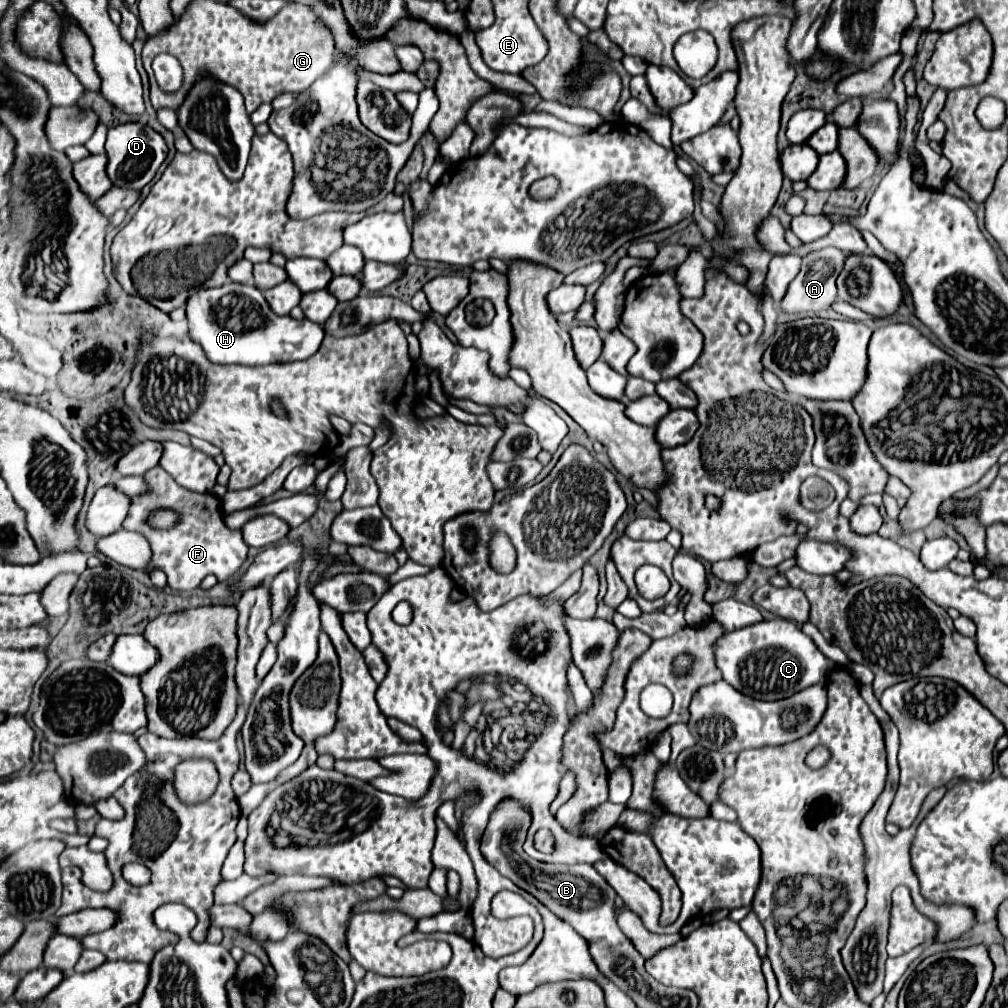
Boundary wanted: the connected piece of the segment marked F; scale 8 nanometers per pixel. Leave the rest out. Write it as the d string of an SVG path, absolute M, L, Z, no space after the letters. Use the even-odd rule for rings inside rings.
M162 468L148 470L144 474L144 482L148 490L130 498L130 510L122 524L124 530L138 532L150 542L152 558L144 572L152 574L154 570L162 570L168 576L168 586L176 592L198 588L208 574L216 574L218 582L228 582L244 564L248 546L242 542L240 530L230 530L224 524L220 500L210 492L200 494L180 488ZM154 506L174 506L182 514L182 522L178 522L174 530L150 530L146 526L146 514L154 510Z

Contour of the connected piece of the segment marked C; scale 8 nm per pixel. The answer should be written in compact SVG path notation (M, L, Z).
M762 620L758 624L734 630L734 632L726 632L722 634L716 642L714 642L714 660L716 660L716 668L722 672L722 678L734 686L738 692L756 698L756 700L782 700L782 698L790 698L792 694L814 686L818 682L826 682L828 674L834 670L834 662L828 660L812 642L812 638L808 638L794 622L790 620Z

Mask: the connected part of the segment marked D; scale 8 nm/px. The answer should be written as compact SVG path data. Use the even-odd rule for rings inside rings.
M128 122L128 124L114 126L108 130L108 140L106 140L106 154L108 154L106 174L112 186L140 192L158 172L160 164L166 158L166 152L168 148L164 144L164 138L158 132L154 132L148 124Z

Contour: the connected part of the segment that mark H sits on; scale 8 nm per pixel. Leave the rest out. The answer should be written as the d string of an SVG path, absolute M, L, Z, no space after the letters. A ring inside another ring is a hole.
M226 282L218 288L198 288L186 302L186 316L188 316L188 324L190 324L190 338L194 338L194 342L198 342L204 350L206 350L206 356L212 360L212 362L218 362L218 364L246 364L246 366L262 366L262 364L274 364L274 362L292 362L292 360L306 360L310 358L312 354L316 354L316 350L320 348L322 340L324 340L324 328L320 324L314 324L310 320L294 320L290 316L282 318L282 316L276 316L270 306L266 304L262 292L252 286L252 284L236 284L236 282Z

